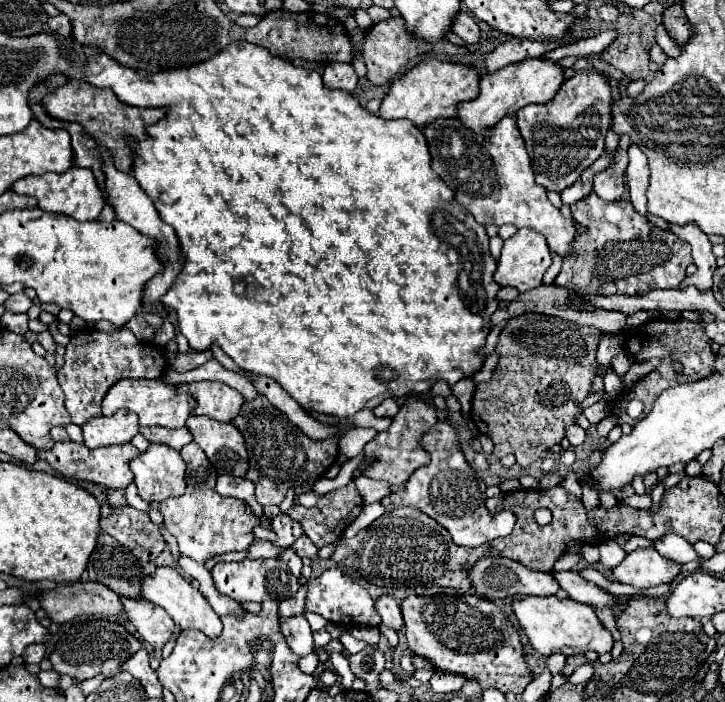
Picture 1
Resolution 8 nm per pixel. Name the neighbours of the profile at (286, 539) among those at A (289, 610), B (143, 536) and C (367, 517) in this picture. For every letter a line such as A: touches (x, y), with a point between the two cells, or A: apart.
A: apart
B: apart
C: apart

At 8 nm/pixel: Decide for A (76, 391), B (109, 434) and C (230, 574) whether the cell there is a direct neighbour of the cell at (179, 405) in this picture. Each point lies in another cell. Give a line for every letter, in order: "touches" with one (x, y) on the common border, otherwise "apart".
A: touches (122, 379)
B: touches (128, 410)
C: apart

